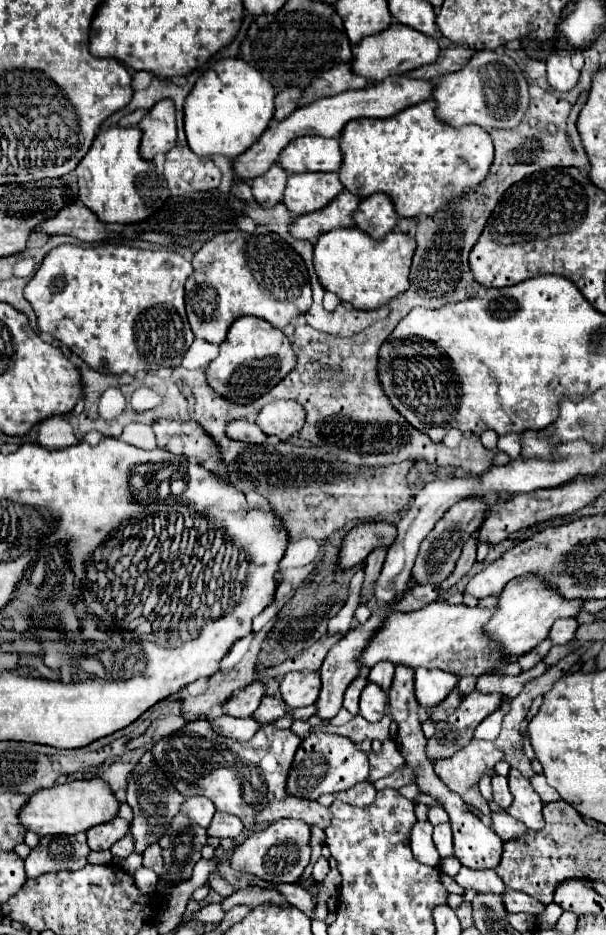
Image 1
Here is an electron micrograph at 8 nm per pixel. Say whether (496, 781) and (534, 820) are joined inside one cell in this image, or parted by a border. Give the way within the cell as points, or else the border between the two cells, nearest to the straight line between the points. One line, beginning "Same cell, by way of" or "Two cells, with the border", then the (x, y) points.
Two cells, with the border (506, 809), (509, 808), (509, 806), (513, 803), (513, 795), (511, 794), (508, 785), (508, 778)

